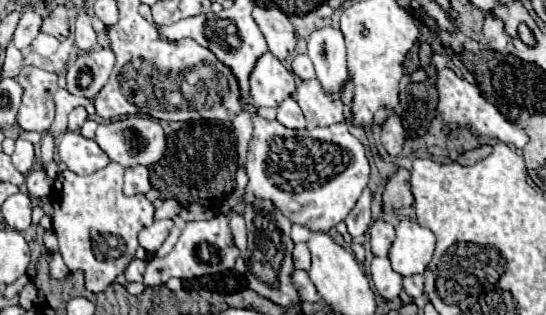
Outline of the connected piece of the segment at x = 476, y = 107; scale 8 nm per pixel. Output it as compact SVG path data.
M445 68L439 72L439 80L437 80L437 90L439 90L439 106L437 110L443 114L445 122L449 126L459 126L459 124L465 124L465 126L471 126L473 132L481 134L481 136L487 136L487 138L499 138L501 142L505 144L511 144L515 148L523 148L527 144L527 136L525 136L525 130L511 122L503 112L499 112L493 104L489 104L477 86L469 84L465 78L459 78L453 70Z

